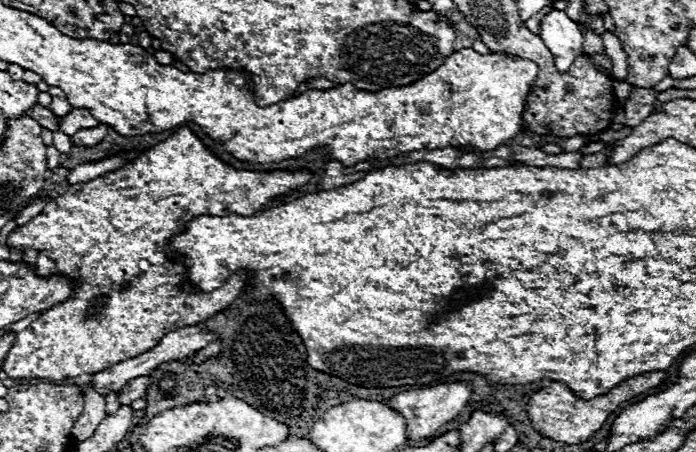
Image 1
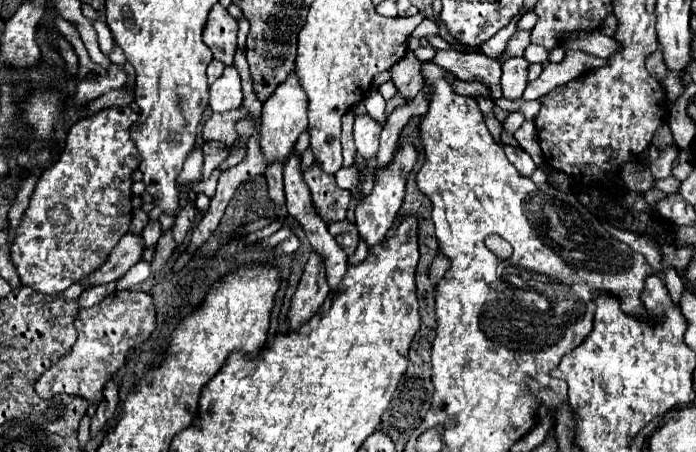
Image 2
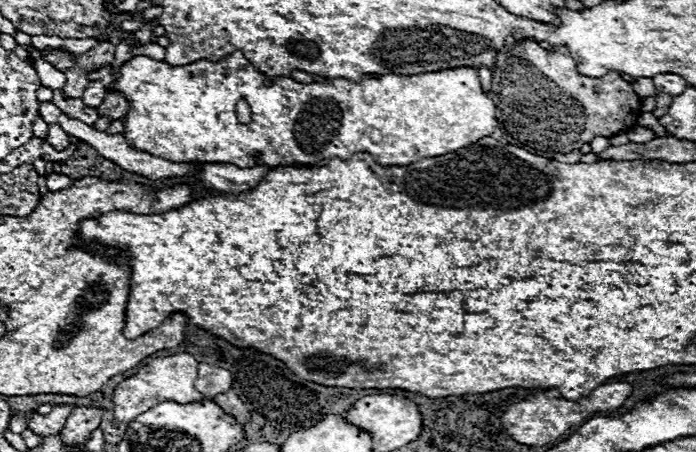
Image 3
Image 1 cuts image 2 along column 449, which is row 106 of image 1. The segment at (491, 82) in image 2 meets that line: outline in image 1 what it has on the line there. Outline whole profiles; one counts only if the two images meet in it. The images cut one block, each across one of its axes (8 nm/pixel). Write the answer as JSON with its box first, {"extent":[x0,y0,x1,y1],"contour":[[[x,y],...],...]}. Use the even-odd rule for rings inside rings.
{"extent":[48,88,72,116],"contour":[[[50,88],[48,94],[52,96],[52,104],[50,104],[50,108],[52,108],[52,112],[56,112],[56,116],[64,116],[64,114],[70,112],[72,106],[68,104],[64,92],[60,92],[58,88]]]}

